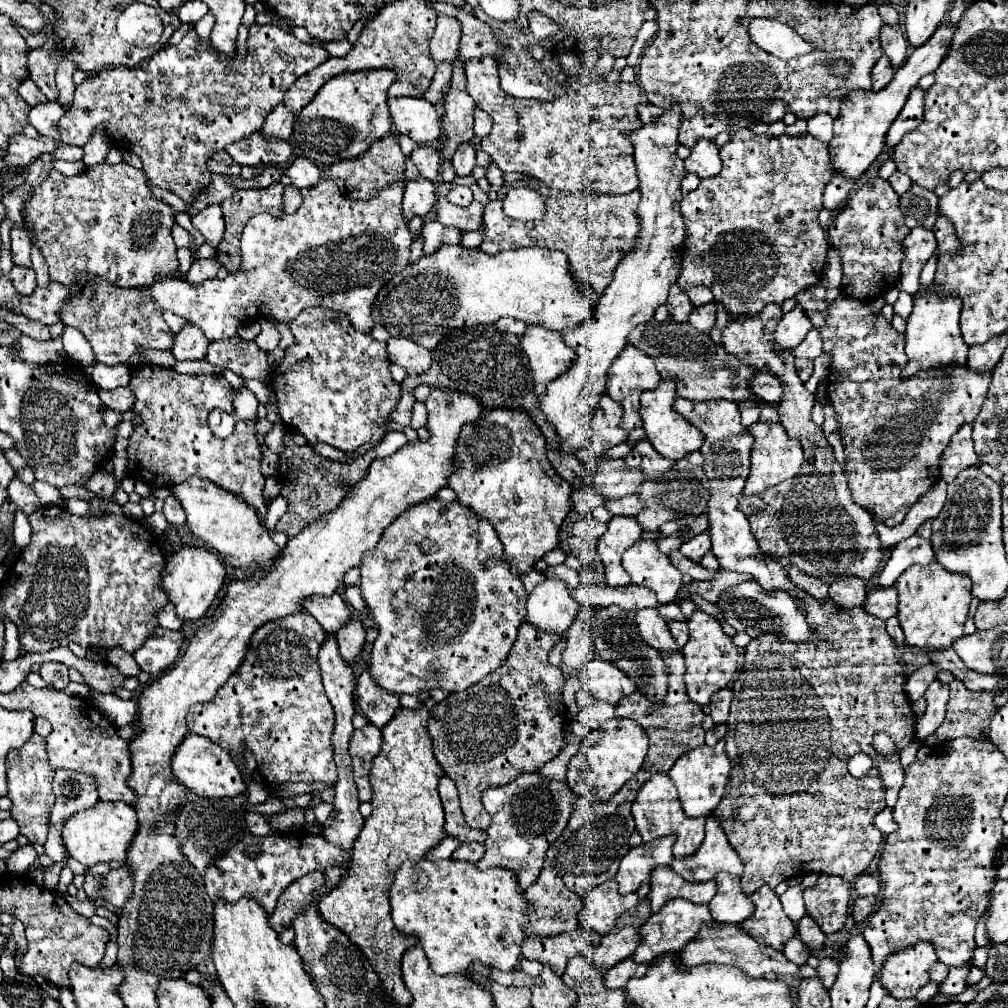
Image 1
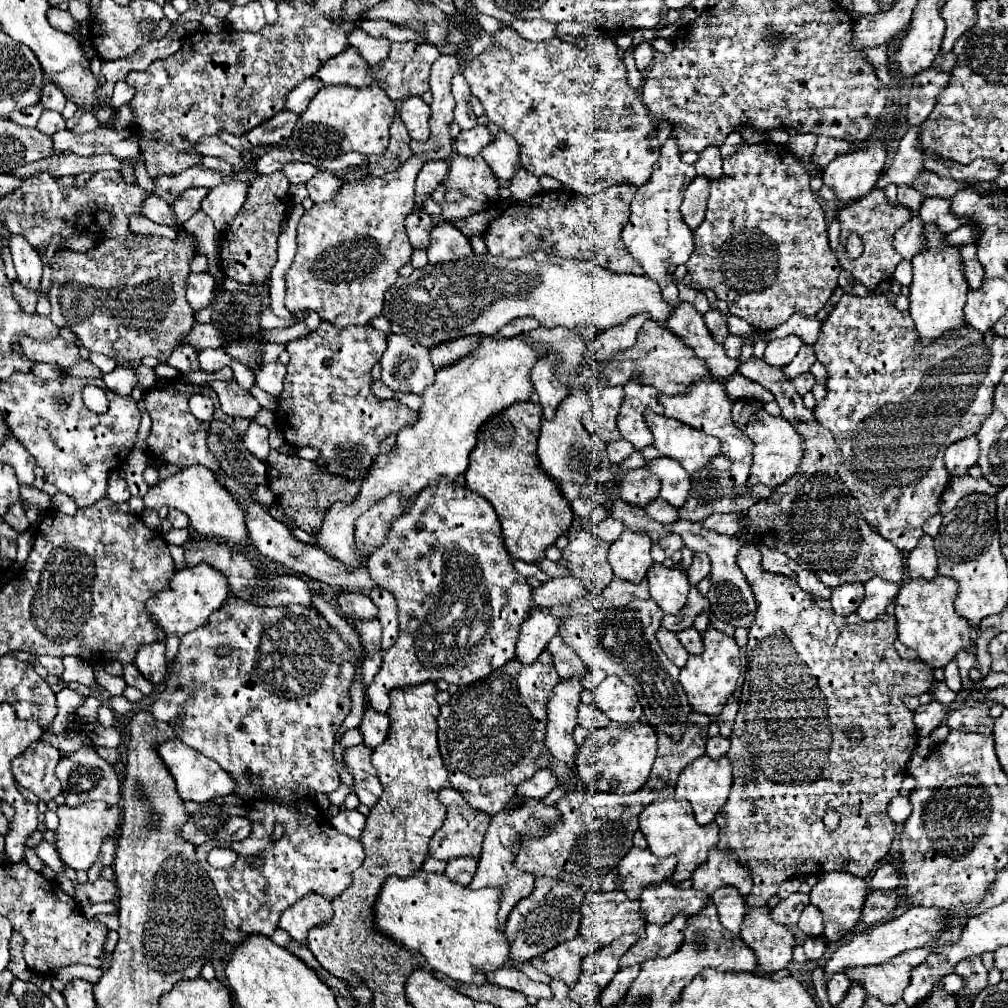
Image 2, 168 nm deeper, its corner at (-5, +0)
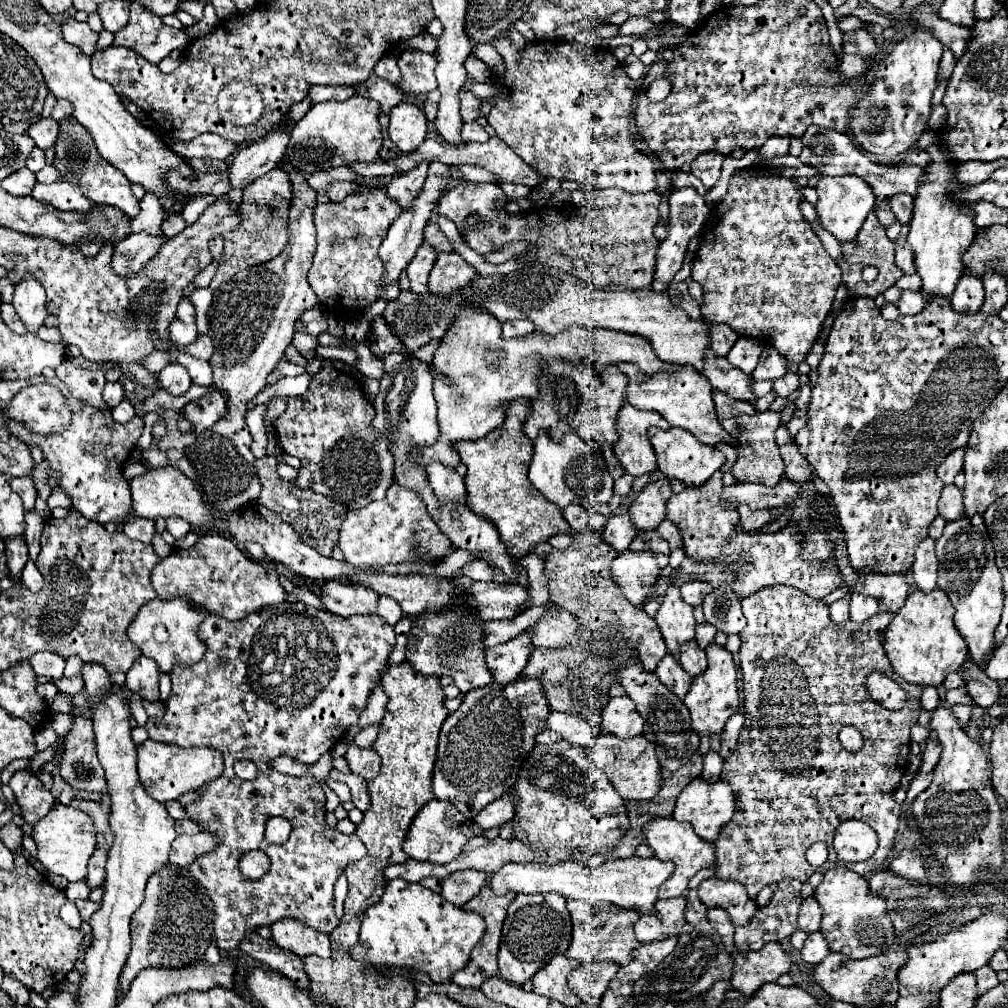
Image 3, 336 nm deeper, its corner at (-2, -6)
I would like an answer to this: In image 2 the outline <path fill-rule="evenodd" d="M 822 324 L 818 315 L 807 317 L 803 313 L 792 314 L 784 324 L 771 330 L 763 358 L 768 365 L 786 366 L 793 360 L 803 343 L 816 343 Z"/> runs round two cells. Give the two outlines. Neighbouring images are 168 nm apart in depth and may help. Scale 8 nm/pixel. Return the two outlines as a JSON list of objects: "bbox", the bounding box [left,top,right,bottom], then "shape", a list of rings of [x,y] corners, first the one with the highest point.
[{"bbox":[767,313,822,345],"shape":[[[795,313],[784,324],[771,330],[767,341],[782,338],[783,336],[795,335],[800,336],[803,343],[814,345],[818,339],[818,335],[820,335],[822,324],[818,315],[807,317],[803,313]]]},{"bbox":[764,335,803,366],"shape":[[[789,335],[768,341],[764,351],[765,361],[771,366],[786,366],[803,346],[800,336]]]}]

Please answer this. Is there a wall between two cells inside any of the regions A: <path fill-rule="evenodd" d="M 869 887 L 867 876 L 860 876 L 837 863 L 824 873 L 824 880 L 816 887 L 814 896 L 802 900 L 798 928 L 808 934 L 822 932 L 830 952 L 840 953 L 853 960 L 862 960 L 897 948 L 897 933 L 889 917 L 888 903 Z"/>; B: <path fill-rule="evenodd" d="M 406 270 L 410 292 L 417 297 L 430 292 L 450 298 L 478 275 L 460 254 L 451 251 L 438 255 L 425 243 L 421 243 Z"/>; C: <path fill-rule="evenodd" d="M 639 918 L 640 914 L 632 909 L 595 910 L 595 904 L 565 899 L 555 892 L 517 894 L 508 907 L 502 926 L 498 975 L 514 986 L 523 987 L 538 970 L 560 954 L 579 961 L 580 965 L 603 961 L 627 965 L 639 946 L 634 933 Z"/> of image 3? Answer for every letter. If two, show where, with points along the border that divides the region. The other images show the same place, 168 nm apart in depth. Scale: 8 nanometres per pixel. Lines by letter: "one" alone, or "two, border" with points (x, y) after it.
A: two, border (814, 896), (821, 910), (820, 930)
B: two, border (438, 255), (428, 274), (427, 289), (429, 291)
C: two, border (566, 899), (566, 910), (571, 922), (571, 938), (566, 953)

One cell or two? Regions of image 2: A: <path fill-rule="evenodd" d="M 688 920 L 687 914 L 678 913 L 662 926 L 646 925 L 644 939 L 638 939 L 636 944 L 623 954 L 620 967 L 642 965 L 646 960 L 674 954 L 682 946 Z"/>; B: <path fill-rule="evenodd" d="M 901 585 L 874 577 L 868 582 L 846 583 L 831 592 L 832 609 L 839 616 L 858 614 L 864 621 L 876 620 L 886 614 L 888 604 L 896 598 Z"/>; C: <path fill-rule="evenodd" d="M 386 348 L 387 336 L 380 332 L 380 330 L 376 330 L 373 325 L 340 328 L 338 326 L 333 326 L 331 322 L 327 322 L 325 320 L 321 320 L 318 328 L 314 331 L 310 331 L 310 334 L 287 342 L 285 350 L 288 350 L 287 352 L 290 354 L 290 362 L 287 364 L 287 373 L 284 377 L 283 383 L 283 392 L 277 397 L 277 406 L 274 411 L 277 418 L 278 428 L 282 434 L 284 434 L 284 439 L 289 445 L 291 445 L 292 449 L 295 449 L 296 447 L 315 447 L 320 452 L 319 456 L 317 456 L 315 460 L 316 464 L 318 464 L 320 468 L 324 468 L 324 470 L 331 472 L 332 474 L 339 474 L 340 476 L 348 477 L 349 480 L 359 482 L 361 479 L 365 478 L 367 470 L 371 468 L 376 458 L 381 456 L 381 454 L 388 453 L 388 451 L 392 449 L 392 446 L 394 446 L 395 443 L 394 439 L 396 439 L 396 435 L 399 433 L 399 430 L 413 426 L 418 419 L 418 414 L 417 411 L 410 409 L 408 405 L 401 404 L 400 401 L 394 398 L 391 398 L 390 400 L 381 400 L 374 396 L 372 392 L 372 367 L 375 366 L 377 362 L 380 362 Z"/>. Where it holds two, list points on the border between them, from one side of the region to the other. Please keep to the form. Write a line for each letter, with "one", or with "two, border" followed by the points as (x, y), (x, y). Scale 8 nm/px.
A: one
B: two, border (864, 583), (863, 597), (855, 612)
C: one

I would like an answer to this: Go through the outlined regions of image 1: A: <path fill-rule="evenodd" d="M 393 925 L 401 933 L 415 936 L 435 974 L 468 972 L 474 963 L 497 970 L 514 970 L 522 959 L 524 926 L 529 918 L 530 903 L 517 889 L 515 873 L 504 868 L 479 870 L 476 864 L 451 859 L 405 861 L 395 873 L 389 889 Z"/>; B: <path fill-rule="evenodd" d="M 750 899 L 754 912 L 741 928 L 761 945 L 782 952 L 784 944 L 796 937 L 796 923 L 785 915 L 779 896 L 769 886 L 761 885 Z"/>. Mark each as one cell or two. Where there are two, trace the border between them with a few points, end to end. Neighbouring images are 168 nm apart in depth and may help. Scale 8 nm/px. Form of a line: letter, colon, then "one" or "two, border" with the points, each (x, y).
A: one
B: one

